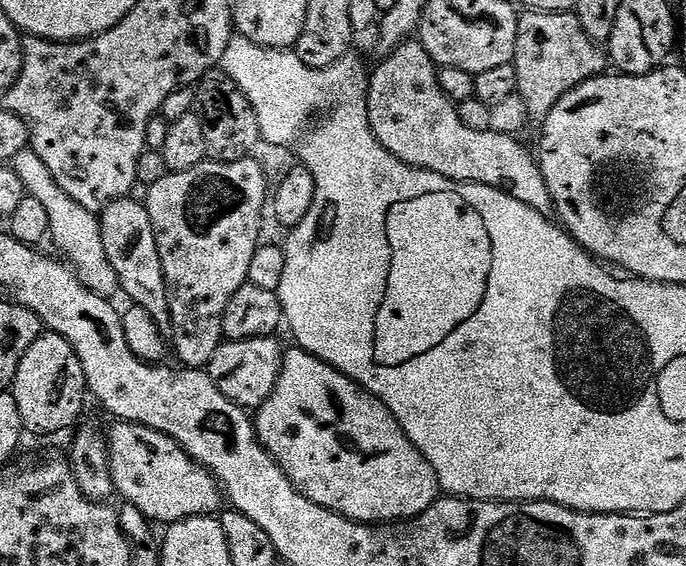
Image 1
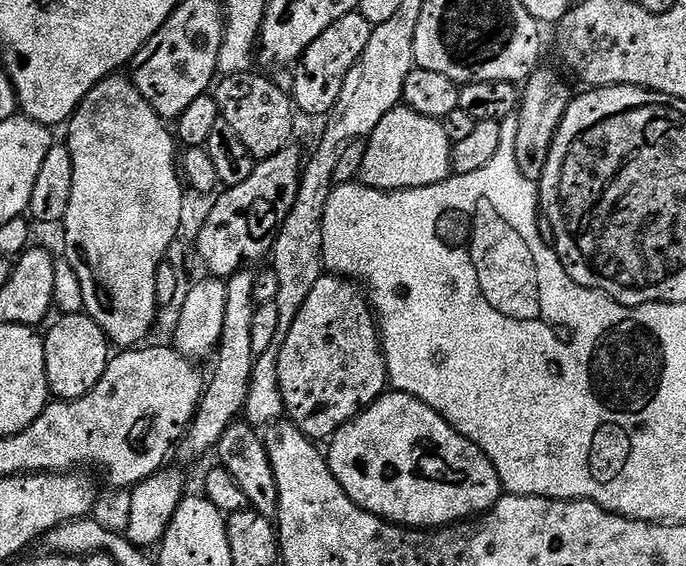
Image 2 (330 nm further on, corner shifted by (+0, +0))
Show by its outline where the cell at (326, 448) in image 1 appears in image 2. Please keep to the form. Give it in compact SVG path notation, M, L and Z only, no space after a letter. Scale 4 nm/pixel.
M385 391L370 407L343 424L330 437L329 444L329 469L348 497L362 510L409 530L439 530L479 517L493 508L502 495L502 485L490 458L474 442L459 436L430 406L405 392Z

